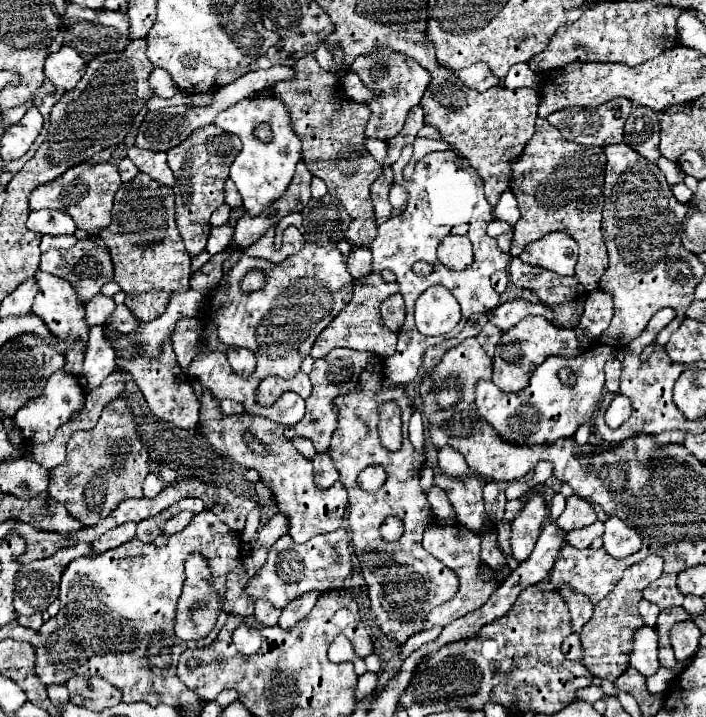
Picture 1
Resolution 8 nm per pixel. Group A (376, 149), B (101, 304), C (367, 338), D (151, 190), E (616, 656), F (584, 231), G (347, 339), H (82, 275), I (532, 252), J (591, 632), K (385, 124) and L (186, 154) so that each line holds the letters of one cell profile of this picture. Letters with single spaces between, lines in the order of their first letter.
A
B
C G
D
E J
F
H
I
K
L

